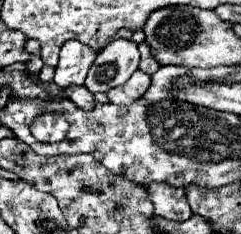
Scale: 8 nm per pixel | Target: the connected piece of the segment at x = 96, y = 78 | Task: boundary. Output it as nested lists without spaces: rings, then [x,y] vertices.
[[[117,39],[97,53],[95,63],[89,69],[85,87],[91,93],[107,93],[113,87],[123,85],[139,69],[139,51],[133,41]]]

